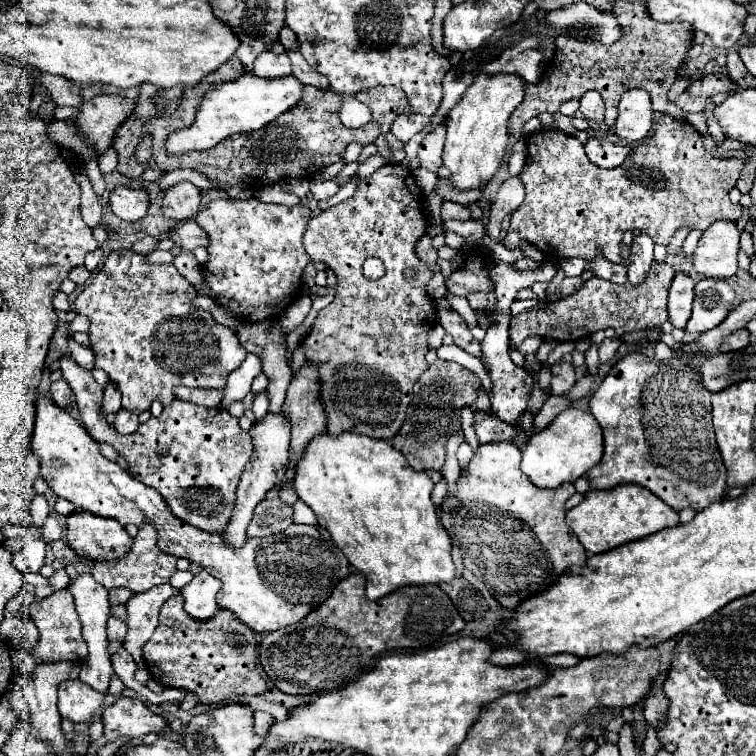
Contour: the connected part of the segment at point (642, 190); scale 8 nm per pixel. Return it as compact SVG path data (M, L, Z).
M662 115L652 129L648 147L640 145L632 149L624 165L618 169L602 169L592 165L583 146L578 138L560 130L538 131L527 138L526 165L520 173L520 179L526 187L526 199L522 207L512 213L512 223L504 239L508 249L516 249L522 245L522 241L528 241L548 259L580 257L584 261L594 261L598 255L602 255L604 259L618 263L622 261L622 235L628 229L638 229L650 235L654 243L668 245L670 237L684 225L704 231L714 221L738 221L742 215L742 205L734 205L728 199L728 191L734 187L744 167L742 161L738 157L726 161L710 155L704 147L702 135L688 121Z

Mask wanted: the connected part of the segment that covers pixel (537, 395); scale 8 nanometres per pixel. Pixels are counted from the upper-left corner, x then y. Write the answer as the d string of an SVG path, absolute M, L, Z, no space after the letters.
M534 385L532 395L530 395L530 401L528 401L528 411L530 411L530 413L536 413L536 411L544 405L546 399L548 399L548 393L542 391L538 385Z

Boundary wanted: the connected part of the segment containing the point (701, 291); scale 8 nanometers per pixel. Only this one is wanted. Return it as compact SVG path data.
M702 279L696 283L694 309L686 325L690 333L704 333L724 321L734 309L734 289L724 279Z

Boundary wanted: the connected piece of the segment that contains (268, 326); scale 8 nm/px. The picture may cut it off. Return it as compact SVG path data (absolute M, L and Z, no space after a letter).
M260 321L260 323L244 323L238 331L240 345L248 353L254 353L262 359L262 373L270 379L266 389L270 399L270 411L280 413L282 403L286 399L286 389L292 379L292 371L284 357L286 339L280 327L280 321Z

